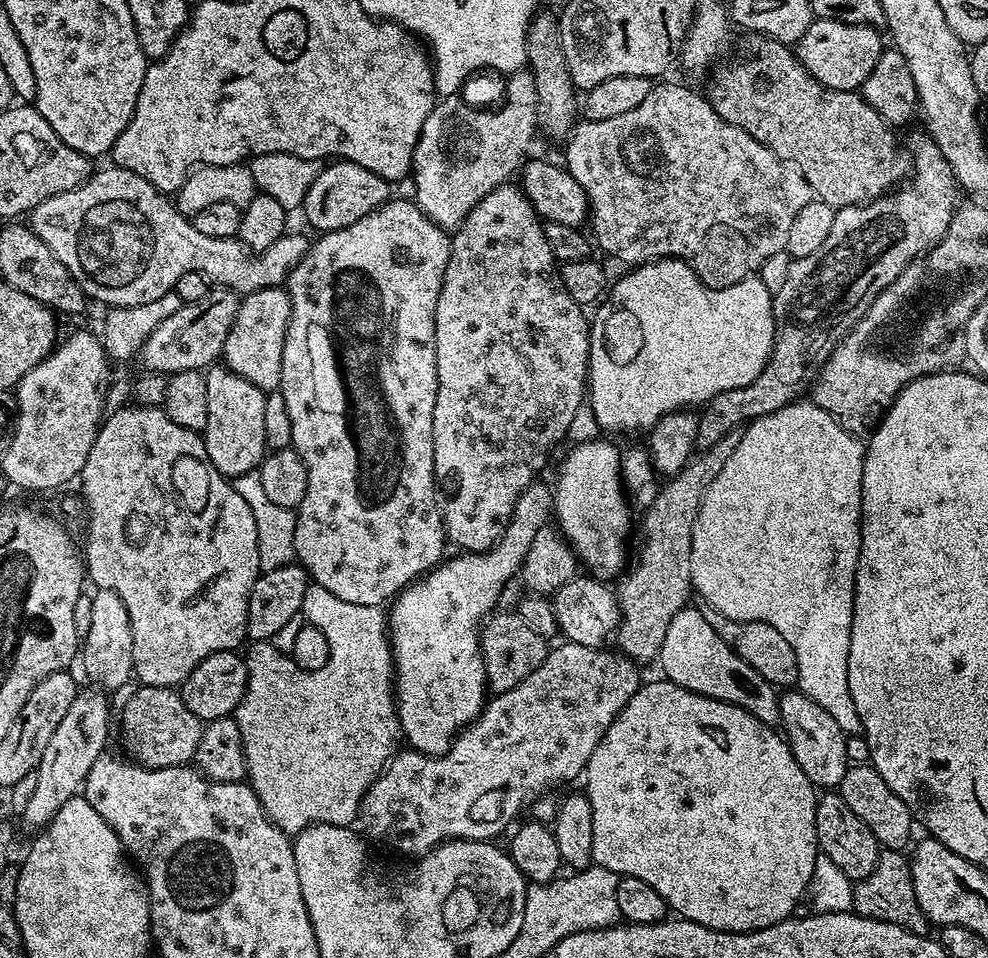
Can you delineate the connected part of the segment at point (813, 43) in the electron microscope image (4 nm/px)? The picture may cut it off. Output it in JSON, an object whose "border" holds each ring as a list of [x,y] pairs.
{"border":[[[813,19],[806,34],[794,45],[794,51],[802,66],[822,86],[830,90],[855,92],[863,89],[870,70],[878,66],[878,58],[884,53],[885,41],[880,41],[881,33],[865,24],[847,24],[837,20]]]}

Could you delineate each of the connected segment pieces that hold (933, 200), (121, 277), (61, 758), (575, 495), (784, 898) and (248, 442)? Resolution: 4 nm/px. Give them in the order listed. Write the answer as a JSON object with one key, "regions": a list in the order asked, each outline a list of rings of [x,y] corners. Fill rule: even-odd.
{"regions":[[[[919,131],[909,138],[908,144],[906,143],[910,153],[910,179],[901,183],[891,194],[879,196],[868,204],[836,209],[834,226],[830,226],[830,238],[826,238],[822,247],[814,250],[814,254],[806,254],[806,258],[793,260],[790,271],[786,274],[786,282],[782,282],[781,288],[772,297],[777,338],[768,364],[762,374],[754,378],[754,382],[741,388],[726,390],[703,405],[699,413],[697,449],[708,448],[727,432],[739,429],[760,416],[782,410],[787,404],[803,397],[800,395],[803,392],[805,395],[806,389],[819,376],[824,363],[832,357],[832,351],[864,317],[866,310],[870,310],[878,294],[882,294],[882,290],[888,288],[890,282],[894,282],[894,278],[898,278],[898,274],[902,274],[908,264],[923,256],[944,237],[958,204],[958,185],[950,170],[950,162],[946,162],[946,158],[942,156],[942,150],[927,131]]],[[[107,167],[101,172],[100,169],[93,171],[88,180],[74,190],[46,198],[46,202],[33,208],[30,213],[30,226],[34,234],[38,234],[38,238],[50,246],[50,250],[54,250],[54,258],[58,258],[58,262],[70,270],[70,274],[82,286],[84,295],[93,301],[101,300],[104,306],[129,308],[154,302],[154,298],[162,298],[162,294],[173,291],[182,274],[191,272],[201,272],[213,285],[230,288],[237,294],[278,288],[308,253],[310,240],[304,236],[282,235],[274,246],[255,253],[238,238],[209,238],[207,234],[198,234],[191,219],[183,216],[175,203],[144,176],[125,168]]],[[[77,691],[74,702],[70,702],[70,710],[66,710],[66,718],[62,718],[58,730],[50,738],[46,746],[46,754],[42,754],[40,767],[36,769],[34,794],[30,802],[22,809],[24,824],[28,828],[43,829],[62,810],[70,798],[81,795],[86,774],[90,774],[90,766],[105,755],[108,744],[108,714],[110,715],[109,697],[103,691]]],[[[602,438],[588,439],[572,450],[556,476],[554,516],[557,521],[560,519],[558,526],[570,541],[577,561],[583,567],[585,564],[591,575],[608,582],[611,576],[619,577],[630,560],[628,531],[632,528],[633,509],[620,478],[622,452]]],[[[659,678],[641,683],[640,689],[622,706],[618,718],[610,722],[610,730],[594,754],[590,754],[588,767],[582,773],[582,781],[588,789],[586,795],[594,814],[594,846],[592,847],[592,864],[615,872],[617,876],[642,878],[646,886],[654,886],[658,894],[668,904],[669,909],[679,919],[689,920],[719,932],[757,932],[789,919],[799,900],[805,899],[810,874],[814,874],[814,862],[818,855],[816,843],[816,801],[817,789],[802,774],[802,766],[794,758],[787,740],[779,731],[762,723],[754,714],[742,710],[733,704],[703,696],[686,690],[677,684],[671,684],[667,678]]],[[[227,366],[209,367],[204,372],[204,377],[206,378],[206,426],[202,435],[210,462],[225,478],[256,472],[266,455],[265,392],[254,386],[254,382],[246,382],[246,378],[234,374]]]]}

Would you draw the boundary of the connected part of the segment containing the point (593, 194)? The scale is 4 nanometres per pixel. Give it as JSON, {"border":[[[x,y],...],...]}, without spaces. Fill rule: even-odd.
{"border":[[[664,82],[653,83],[650,94],[646,94],[646,99],[638,106],[634,106],[634,110],[630,110],[627,114],[618,114],[615,118],[602,118],[601,120],[584,120],[577,123],[572,129],[571,136],[567,137],[566,145],[568,149],[564,152],[563,163],[566,165],[569,174],[574,178],[574,182],[578,182],[582,186],[582,190],[586,190],[588,195],[588,206],[590,209],[590,225],[592,224],[591,235],[594,237],[594,244],[597,249],[600,248],[608,256],[613,256],[616,260],[628,264],[624,266],[639,266],[648,264],[651,260],[684,260],[688,265],[696,271],[696,276],[708,288],[725,288],[726,286],[734,286],[734,282],[738,282],[742,278],[759,273],[761,266],[766,262],[766,258],[770,258],[770,254],[778,254],[786,249],[786,238],[790,234],[790,226],[794,223],[794,217],[797,216],[798,210],[802,210],[802,206],[806,206],[806,202],[814,199],[812,188],[806,182],[806,178],[792,164],[787,164],[782,158],[778,158],[778,154],[774,154],[774,150],[770,150],[766,146],[762,146],[762,142],[758,142],[754,138],[750,138],[750,134],[746,134],[746,130],[742,130],[738,126],[734,126],[730,122],[726,122],[726,118],[719,116],[714,110],[714,106],[703,95],[700,96],[692,88],[687,88],[684,84],[660,84]]]}

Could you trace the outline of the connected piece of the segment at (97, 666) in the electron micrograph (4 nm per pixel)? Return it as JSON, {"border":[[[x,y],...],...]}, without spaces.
{"border":[[[96,588],[91,597],[90,634],[82,637],[84,672],[96,683],[93,685],[97,689],[113,690],[122,687],[134,676],[134,634],[130,630],[130,614],[122,603],[122,598],[118,598],[114,590]]]}

